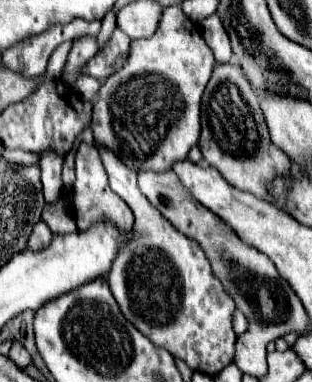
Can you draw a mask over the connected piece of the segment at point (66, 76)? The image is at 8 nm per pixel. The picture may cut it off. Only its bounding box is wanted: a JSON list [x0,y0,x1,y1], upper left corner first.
[62,37,98,83]

